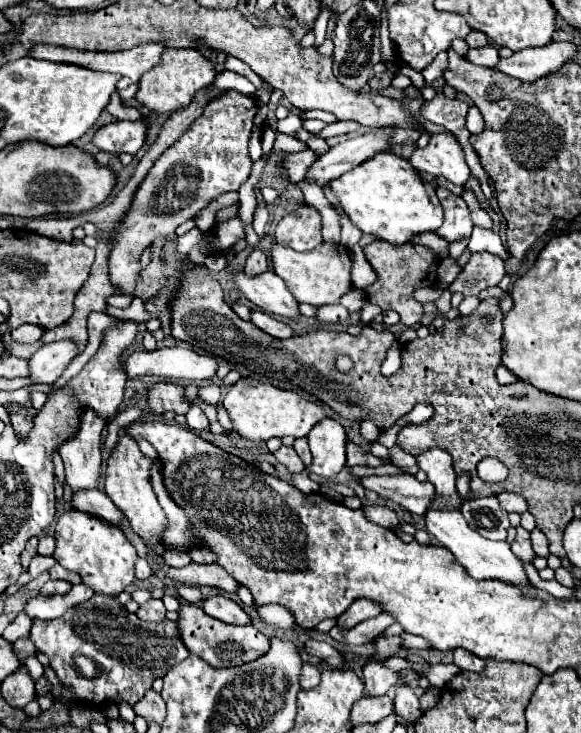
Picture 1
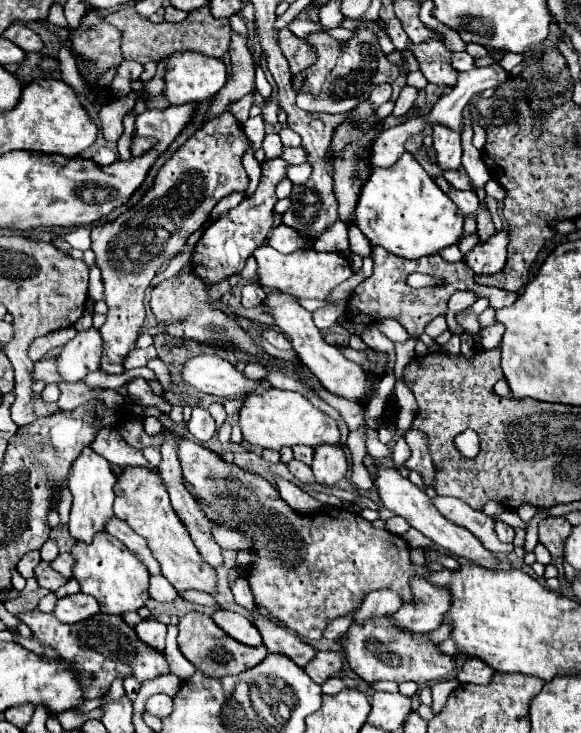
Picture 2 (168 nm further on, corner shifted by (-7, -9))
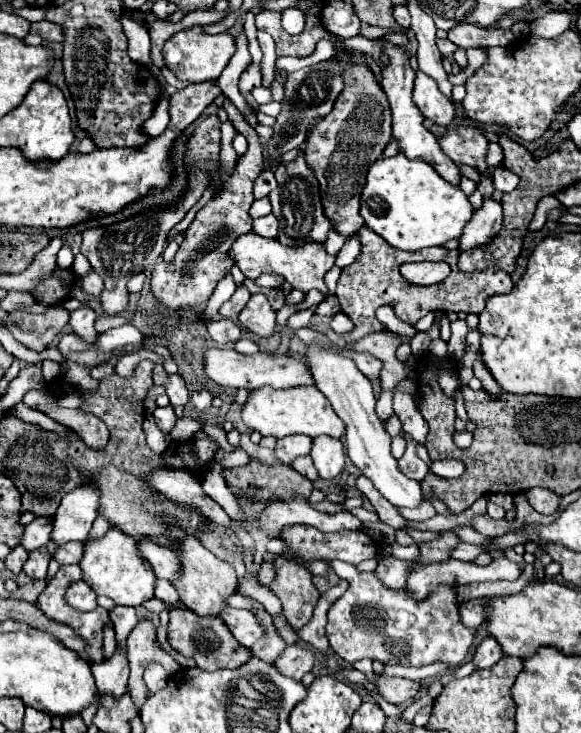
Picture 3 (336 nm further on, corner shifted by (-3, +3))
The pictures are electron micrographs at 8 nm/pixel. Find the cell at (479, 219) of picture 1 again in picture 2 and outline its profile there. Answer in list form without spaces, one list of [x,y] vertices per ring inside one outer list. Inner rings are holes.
[[[465,118],[465,130],[463,130],[463,136],[461,136],[461,144],[463,144],[463,168],[473,184],[473,192],[479,192],[481,188],[485,188],[487,180],[491,178],[483,160],[481,160],[481,150],[477,150],[473,144],[471,144],[471,138],[473,138],[473,130],[471,130],[471,120]]]

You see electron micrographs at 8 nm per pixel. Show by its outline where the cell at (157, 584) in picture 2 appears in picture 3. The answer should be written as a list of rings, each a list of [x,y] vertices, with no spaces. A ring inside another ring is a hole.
[[[157,580],[157,588],[155,588],[155,598],[167,602],[167,604],[177,604],[179,602],[179,594],[175,590],[173,584],[167,584],[165,580]]]

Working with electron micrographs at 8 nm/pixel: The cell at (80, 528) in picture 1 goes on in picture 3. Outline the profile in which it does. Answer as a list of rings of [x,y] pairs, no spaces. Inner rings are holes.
[[[109,528],[109,532],[99,540],[87,540],[81,568],[83,580],[93,588],[93,592],[111,598],[117,606],[135,608],[153,598],[155,574],[151,572],[151,564],[147,564],[147,560],[141,556],[137,542],[115,528]]]

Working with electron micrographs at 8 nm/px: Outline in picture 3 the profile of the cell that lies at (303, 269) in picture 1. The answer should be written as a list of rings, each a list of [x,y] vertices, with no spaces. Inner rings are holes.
[[[243,234],[231,246],[229,256],[233,258],[235,266],[239,266],[241,272],[249,280],[255,280],[257,276],[261,276],[265,272],[275,272],[275,274],[281,274],[293,288],[297,288],[301,292],[309,292],[309,290],[317,288],[325,296],[329,296],[329,290],[327,290],[327,286],[323,282],[323,276],[333,268],[335,258],[325,252],[323,244],[303,244],[299,248],[287,248],[287,246],[279,244],[279,240],[267,240],[263,236]]]

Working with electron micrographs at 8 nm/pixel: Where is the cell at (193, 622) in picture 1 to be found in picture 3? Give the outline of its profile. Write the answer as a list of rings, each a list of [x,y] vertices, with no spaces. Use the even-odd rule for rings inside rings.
[[[171,608],[169,626],[167,626],[167,642],[171,648],[181,652],[187,658],[193,658],[201,670],[219,670],[219,668],[239,668],[243,666],[251,654],[243,648],[229,632],[221,618],[213,616],[195,616],[195,612],[187,608]]]

